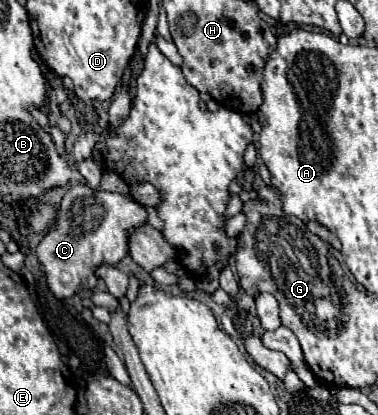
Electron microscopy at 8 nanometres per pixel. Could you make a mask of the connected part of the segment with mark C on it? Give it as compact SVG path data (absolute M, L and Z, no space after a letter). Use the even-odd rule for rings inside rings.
M75 184L59 204L57 224L37 246L37 258L43 264L47 286L55 298L71 298L75 292L97 286L95 268L99 264L117 264L129 254L131 230L147 224L147 210L131 196L119 192L99 192Z

